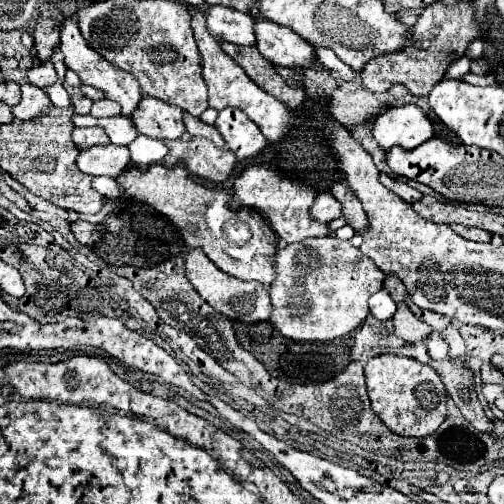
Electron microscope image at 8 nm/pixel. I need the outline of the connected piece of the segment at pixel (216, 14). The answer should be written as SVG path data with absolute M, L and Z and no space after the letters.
M209 6L205 10L207 30L215 40L231 42L237 46L253 46L253 16L237 10L227 10L225 6Z

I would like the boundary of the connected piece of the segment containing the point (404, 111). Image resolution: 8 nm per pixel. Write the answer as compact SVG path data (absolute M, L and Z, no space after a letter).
M407 104L383 112L373 124L373 136L383 150L391 146L411 150L433 136L433 126L419 106Z

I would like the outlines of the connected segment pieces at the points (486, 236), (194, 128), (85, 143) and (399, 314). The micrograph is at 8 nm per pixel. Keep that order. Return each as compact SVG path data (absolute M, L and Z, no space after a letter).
M455 224L451 226L455 234L459 234L461 238L465 240L473 240L473 242L491 242L491 234L485 232L485 230L479 230L479 228L467 228L467 226L461 226L461 224Z
M185 112L183 116L185 116L185 126L187 126L187 132L189 132L191 136L203 136L203 138L211 140L211 142L213 142L217 148L225 146L223 138L221 138L221 134L217 132L217 128L215 128L215 126L205 124L205 122L201 122L199 118L195 118L195 116L187 114L187 112Z
M101 126L95 128L75 128L73 130L73 142L79 150L91 148L95 144L109 144L109 136Z
M399 302L397 304L397 312L393 316L393 326L395 326L395 334L399 338L403 338L405 342L423 342L429 334L431 334L431 328L421 322L409 308L405 302Z

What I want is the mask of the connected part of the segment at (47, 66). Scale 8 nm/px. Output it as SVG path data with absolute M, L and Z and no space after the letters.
M43 62L43 64L37 64L27 70L29 84L33 84L37 88L45 88L45 86L55 84L55 78L57 78L57 74L55 74L55 68L51 62Z

